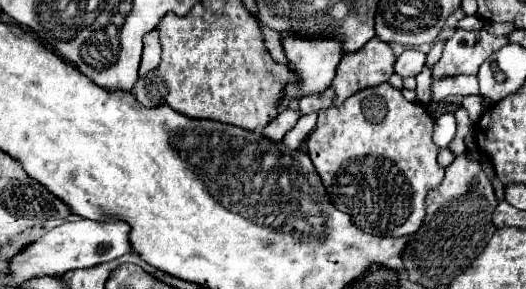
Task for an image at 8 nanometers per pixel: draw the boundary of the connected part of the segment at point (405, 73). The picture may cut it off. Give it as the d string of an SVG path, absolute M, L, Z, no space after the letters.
M417 49L403 51L395 61L395 73L401 77L417 77L426 64L427 55Z

